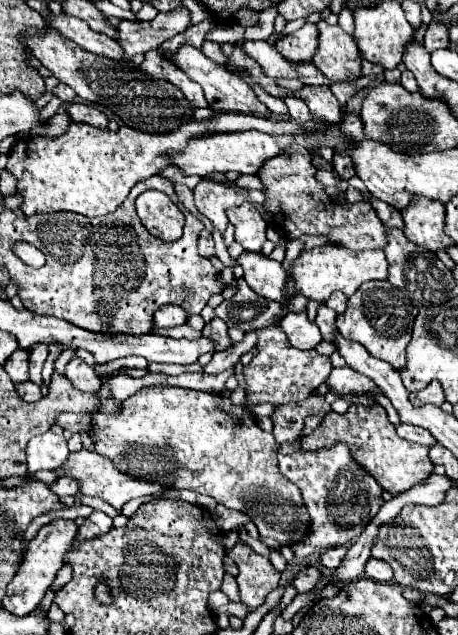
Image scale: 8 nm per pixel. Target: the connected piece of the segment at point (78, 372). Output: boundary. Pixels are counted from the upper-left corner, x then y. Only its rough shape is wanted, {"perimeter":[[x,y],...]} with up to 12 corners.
{"perimeter":[[80,357],[66,365],[68,381],[88,393],[102,387],[102,379]]}

